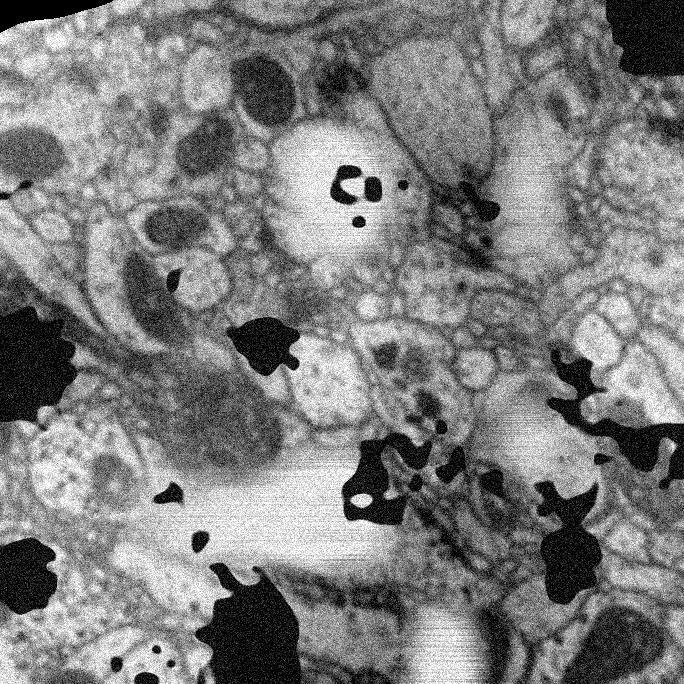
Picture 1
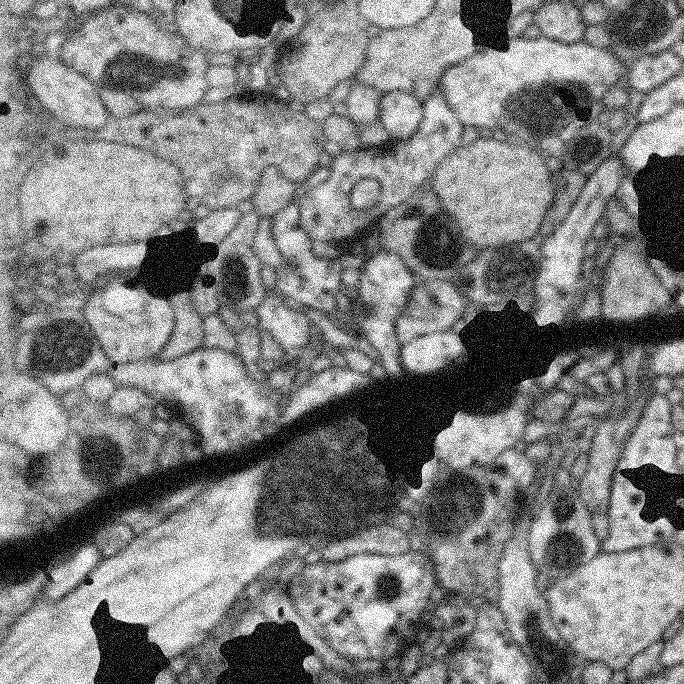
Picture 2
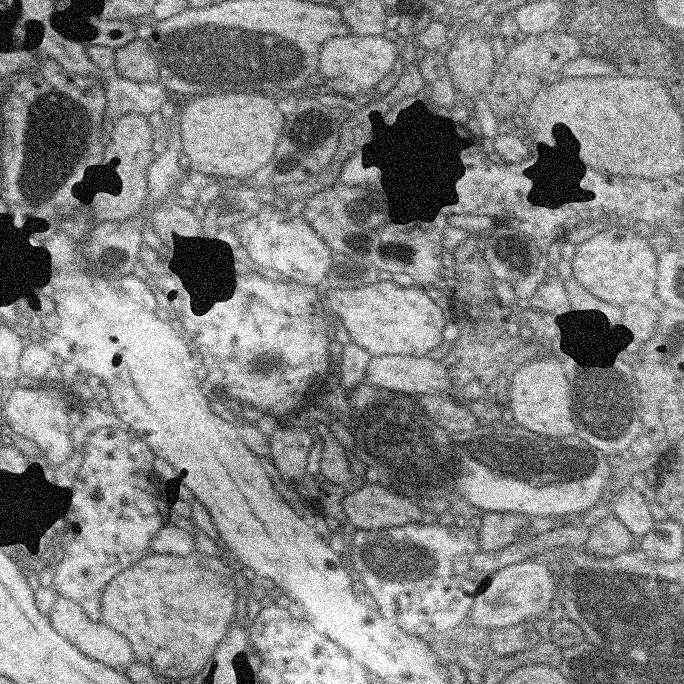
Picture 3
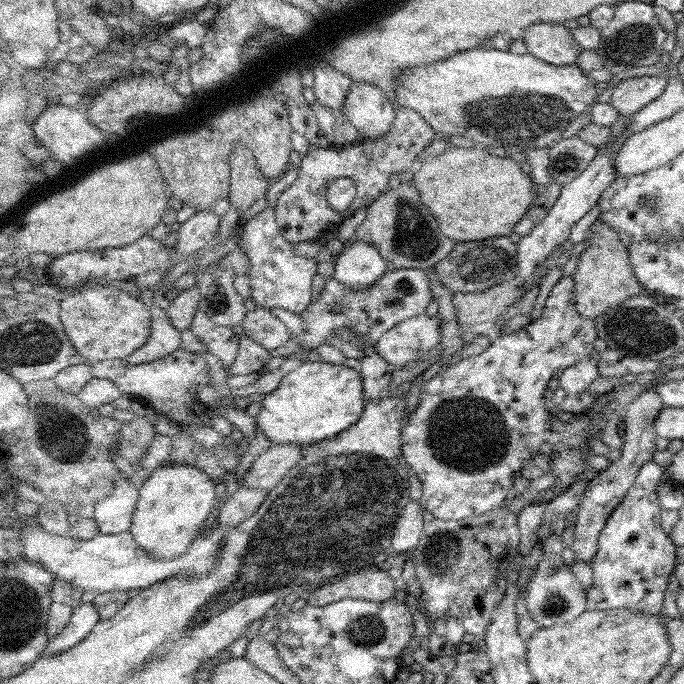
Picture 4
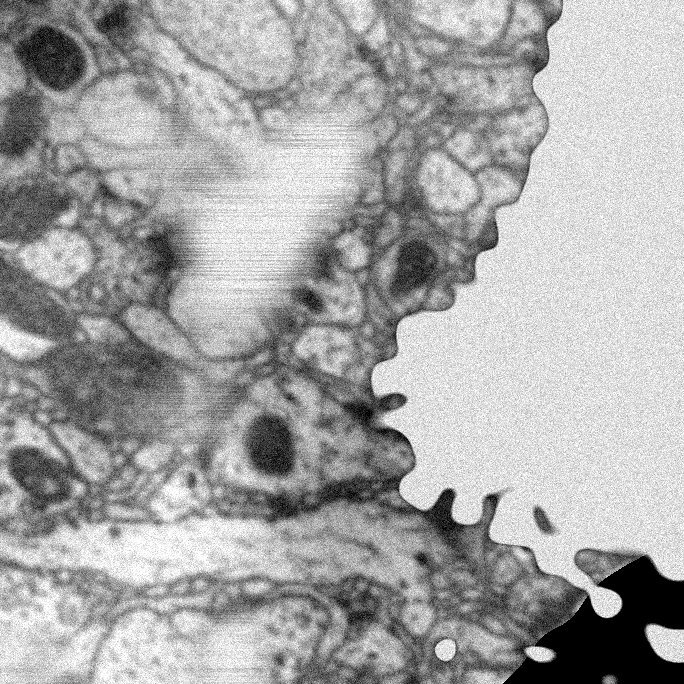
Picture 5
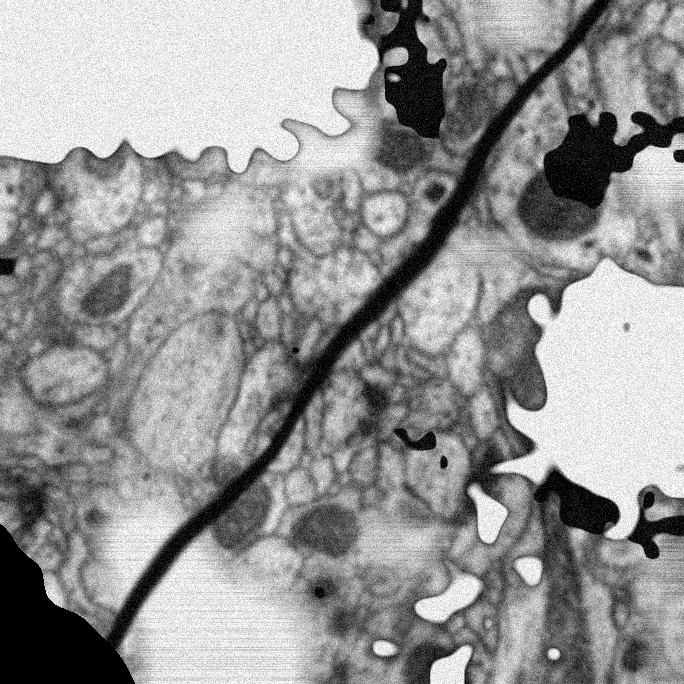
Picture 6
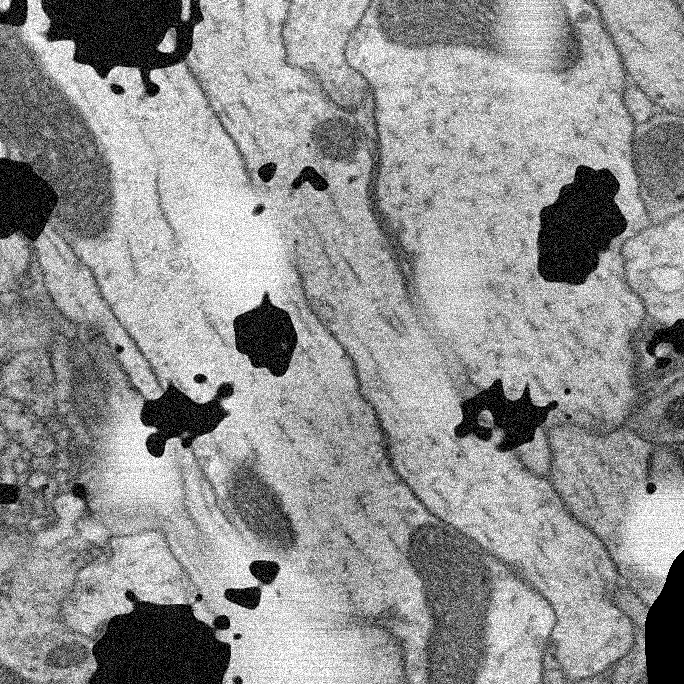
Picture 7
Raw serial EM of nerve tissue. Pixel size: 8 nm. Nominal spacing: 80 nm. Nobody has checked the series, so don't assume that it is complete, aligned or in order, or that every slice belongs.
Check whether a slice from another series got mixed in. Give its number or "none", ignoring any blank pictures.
7

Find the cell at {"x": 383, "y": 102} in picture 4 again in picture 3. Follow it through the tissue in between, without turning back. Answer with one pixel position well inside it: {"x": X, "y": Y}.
{"x": 354, "y": 65}

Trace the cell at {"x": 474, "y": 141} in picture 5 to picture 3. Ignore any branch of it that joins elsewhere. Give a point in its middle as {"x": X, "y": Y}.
{"x": 365, "y": 14}

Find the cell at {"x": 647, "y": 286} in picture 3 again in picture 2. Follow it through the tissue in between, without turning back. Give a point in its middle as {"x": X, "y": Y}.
{"x": 133, "y": 320}

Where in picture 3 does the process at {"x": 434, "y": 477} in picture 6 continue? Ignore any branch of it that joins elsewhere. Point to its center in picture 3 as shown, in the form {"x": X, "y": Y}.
{"x": 538, "y": 395}

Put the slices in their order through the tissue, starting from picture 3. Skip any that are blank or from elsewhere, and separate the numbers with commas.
3, 5, 1, 6, 4, 2

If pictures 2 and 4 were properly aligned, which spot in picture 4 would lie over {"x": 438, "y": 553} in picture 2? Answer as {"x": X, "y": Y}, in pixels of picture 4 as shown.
{"x": 424, "y": 597}

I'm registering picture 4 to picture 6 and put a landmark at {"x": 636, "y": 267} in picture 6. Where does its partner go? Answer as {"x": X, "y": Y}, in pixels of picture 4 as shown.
{"x": 460, "y": 530}

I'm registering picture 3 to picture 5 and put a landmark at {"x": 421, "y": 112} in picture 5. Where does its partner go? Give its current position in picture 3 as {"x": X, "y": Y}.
{"x": 421, "y": 34}

